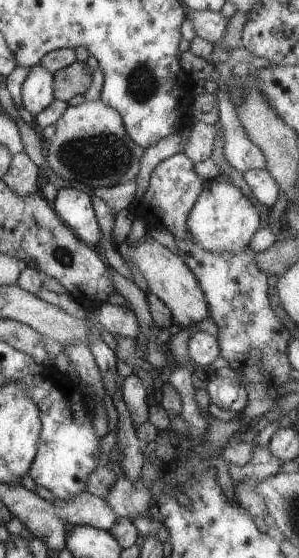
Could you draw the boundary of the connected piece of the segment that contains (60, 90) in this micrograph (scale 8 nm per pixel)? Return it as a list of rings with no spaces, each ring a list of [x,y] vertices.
[[[77,60],[54,73],[54,96],[68,102],[76,95],[83,95],[92,81],[92,69]]]

